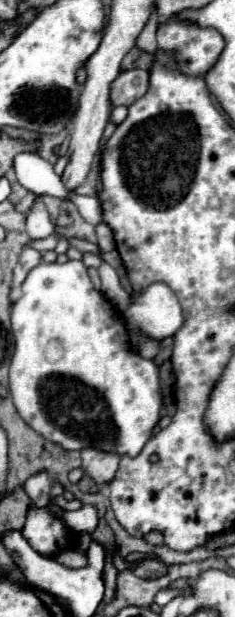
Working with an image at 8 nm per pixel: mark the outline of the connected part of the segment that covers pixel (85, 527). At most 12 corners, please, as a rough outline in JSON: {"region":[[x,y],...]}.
{"region":[[88,503],[66,511],[66,525],[78,533],[98,527],[98,511]]}

